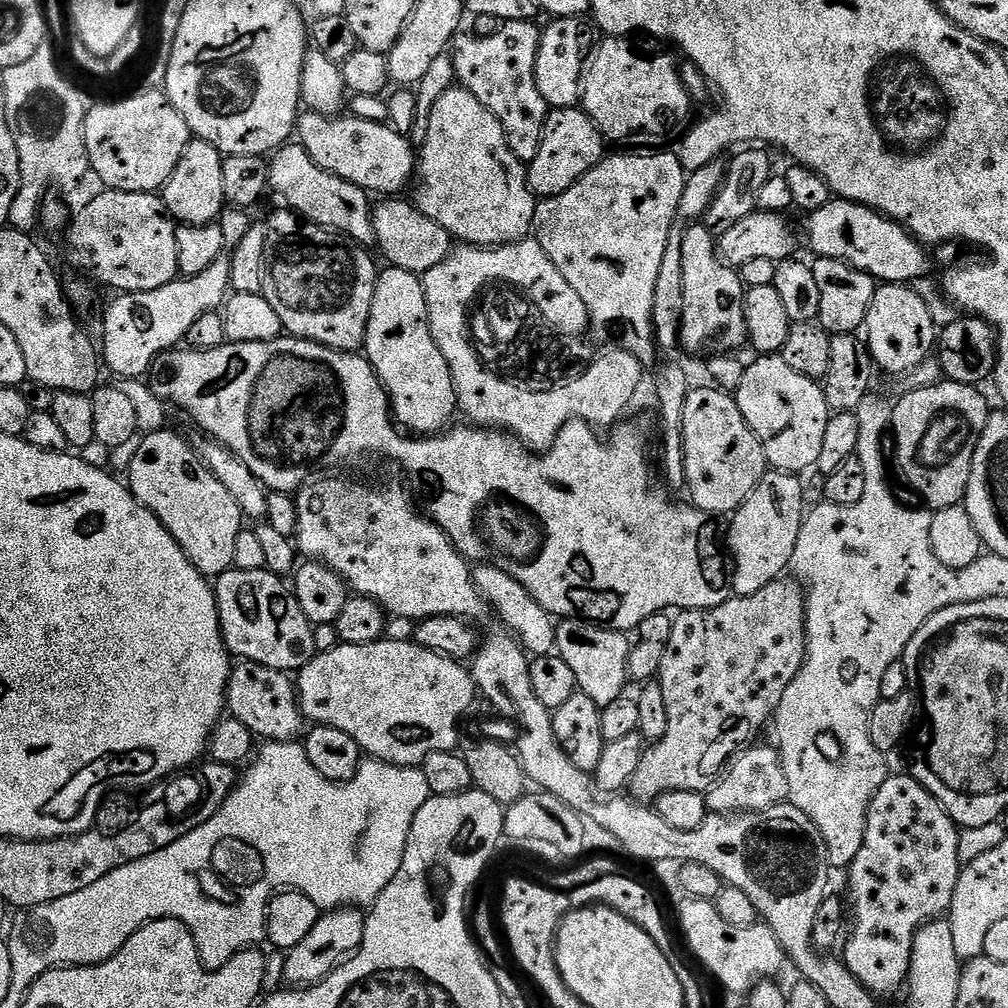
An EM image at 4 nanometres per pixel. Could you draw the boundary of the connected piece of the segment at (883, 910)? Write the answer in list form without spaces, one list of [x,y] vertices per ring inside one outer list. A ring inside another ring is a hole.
[[[889,774],[886,782],[882,782],[874,794],[866,814],[862,850],[858,850],[858,858],[854,858],[854,862],[846,869],[846,904],[850,909],[850,927],[842,944],[844,965],[850,974],[854,974],[854,978],[858,978],[858,982],[862,982],[867,992],[885,998],[907,985],[917,930],[923,928],[929,920],[941,919],[952,905],[954,886],[958,886],[962,867],[960,833],[961,829],[950,819],[948,811],[936,801],[934,794],[930,794],[930,790],[926,790],[926,786],[918,783],[911,774]]]

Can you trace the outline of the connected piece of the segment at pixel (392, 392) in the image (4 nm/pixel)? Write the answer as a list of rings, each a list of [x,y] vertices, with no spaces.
[[[391,266],[385,269],[385,272],[383,269],[376,277],[374,302],[370,306],[370,322],[366,326],[362,352],[372,363],[372,369],[376,371],[376,376],[388,395],[395,423],[405,433],[415,434],[420,438],[435,436],[453,423],[452,415],[457,415],[458,412],[454,382],[450,378],[450,366],[446,366],[446,358],[442,358],[442,350],[438,350],[428,325],[423,279],[410,270]]]

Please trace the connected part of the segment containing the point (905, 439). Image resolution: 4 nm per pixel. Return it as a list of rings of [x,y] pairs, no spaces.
[[[944,378],[937,384],[926,385],[921,388],[912,388],[899,401],[895,401],[892,410],[892,423],[890,425],[890,436],[896,439],[896,472],[925,500],[927,507],[932,510],[939,510],[942,508],[955,508],[963,501],[968,483],[970,482],[970,470],[972,469],[972,459],[974,458],[974,450],[978,446],[978,438],[982,434],[982,430],[986,426],[988,417],[990,415],[990,407],[988,408],[988,400],[980,393],[981,389],[974,384],[959,384],[953,380]]]

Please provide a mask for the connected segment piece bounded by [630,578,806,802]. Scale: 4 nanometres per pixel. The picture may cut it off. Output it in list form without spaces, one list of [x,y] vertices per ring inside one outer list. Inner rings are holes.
[[[781,578],[770,586],[758,590],[758,594],[750,594],[749,596],[733,595],[726,602],[722,602],[722,606],[684,610],[673,619],[670,646],[666,646],[666,654],[662,657],[662,666],[660,667],[660,675],[658,677],[658,683],[662,686],[662,698],[666,698],[666,726],[668,729],[663,738],[656,744],[651,745],[651,747],[645,751],[644,757],[638,762],[638,770],[634,774],[634,778],[630,785],[631,795],[635,797],[637,801],[655,802],[659,800],[662,793],[673,792],[674,790],[690,790],[691,792],[707,793],[708,789],[711,788],[713,784],[717,783],[718,777],[725,771],[729,761],[731,761],[741,749],[751,745],[753,741],[755,741],[752,739],[755,738],[756,731],[758,731],[767,720],[769,723],[769,721],[773,719],[776,707],[782,702],[782,694],[786,694],[786,686],[790,686],[790,682],[794,682],[798,670],[804,665],[804,658],[806,655],[806,641],[804,638],[805,599],[805,589],[801,587],[799,583],[793,582],[788,578]]]

